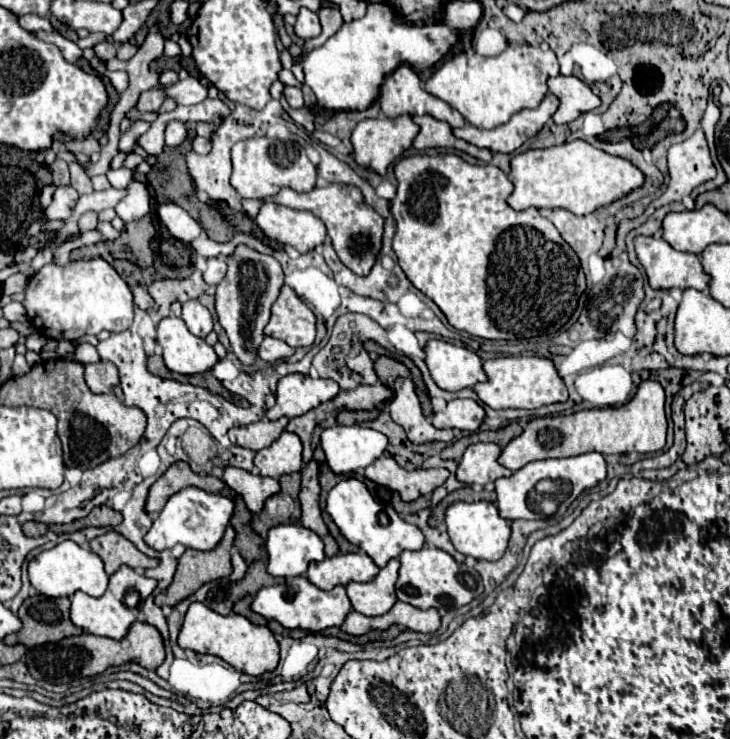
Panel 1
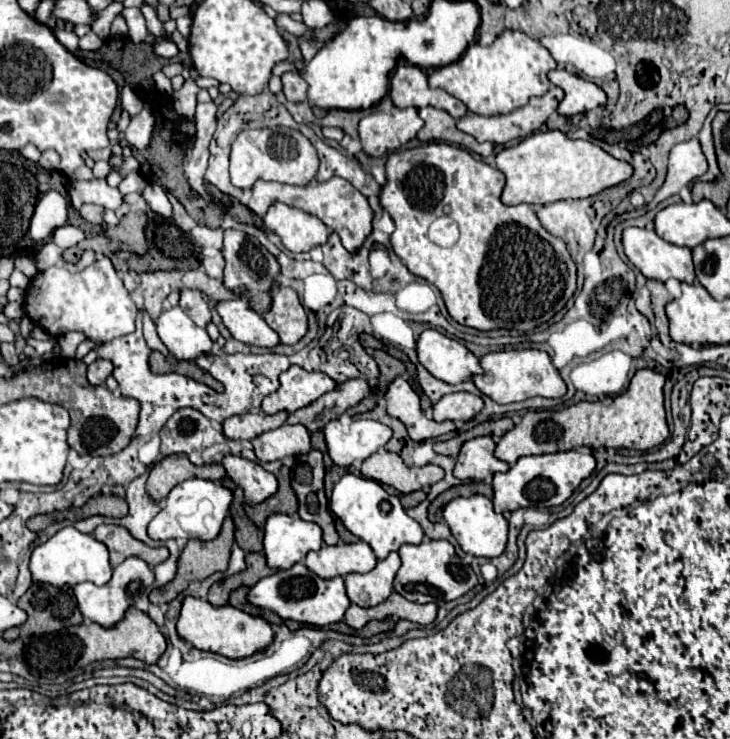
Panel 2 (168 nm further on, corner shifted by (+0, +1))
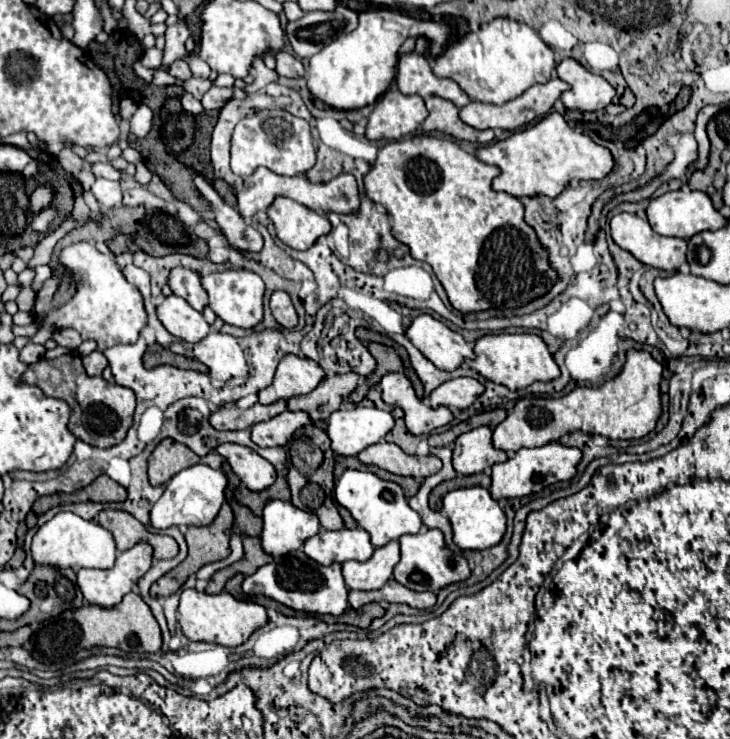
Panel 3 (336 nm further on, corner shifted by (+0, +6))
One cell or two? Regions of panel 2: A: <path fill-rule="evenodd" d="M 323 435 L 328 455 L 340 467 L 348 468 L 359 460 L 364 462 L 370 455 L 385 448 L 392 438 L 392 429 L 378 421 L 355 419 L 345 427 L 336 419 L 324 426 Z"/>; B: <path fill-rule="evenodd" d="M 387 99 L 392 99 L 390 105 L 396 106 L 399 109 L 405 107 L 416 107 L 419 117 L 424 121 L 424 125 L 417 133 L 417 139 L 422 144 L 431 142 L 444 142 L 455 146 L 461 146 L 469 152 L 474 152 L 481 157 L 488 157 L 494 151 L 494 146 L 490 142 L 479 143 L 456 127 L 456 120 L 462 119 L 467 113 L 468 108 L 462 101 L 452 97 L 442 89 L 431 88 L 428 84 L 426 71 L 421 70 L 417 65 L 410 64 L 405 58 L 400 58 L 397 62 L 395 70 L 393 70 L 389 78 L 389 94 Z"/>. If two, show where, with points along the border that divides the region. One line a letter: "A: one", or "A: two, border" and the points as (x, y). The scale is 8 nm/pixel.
A: one
B: two, border (418, 110), (423, 106), (435, 106), (445, 110), (455, 120)

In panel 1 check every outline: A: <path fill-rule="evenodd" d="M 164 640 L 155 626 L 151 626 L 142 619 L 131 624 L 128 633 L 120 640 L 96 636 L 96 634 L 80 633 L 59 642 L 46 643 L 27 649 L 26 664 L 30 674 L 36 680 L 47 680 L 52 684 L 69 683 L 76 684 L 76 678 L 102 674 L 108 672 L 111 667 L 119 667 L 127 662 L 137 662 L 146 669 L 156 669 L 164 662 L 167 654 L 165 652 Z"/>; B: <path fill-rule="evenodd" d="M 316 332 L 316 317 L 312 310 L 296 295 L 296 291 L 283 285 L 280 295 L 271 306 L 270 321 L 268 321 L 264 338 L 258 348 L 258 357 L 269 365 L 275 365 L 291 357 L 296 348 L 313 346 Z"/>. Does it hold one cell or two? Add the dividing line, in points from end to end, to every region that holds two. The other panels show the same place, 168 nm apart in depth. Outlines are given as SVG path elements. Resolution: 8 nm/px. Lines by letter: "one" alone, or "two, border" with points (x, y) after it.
A: one
B: two, border (265, 335), (282, 339), (295, 348)

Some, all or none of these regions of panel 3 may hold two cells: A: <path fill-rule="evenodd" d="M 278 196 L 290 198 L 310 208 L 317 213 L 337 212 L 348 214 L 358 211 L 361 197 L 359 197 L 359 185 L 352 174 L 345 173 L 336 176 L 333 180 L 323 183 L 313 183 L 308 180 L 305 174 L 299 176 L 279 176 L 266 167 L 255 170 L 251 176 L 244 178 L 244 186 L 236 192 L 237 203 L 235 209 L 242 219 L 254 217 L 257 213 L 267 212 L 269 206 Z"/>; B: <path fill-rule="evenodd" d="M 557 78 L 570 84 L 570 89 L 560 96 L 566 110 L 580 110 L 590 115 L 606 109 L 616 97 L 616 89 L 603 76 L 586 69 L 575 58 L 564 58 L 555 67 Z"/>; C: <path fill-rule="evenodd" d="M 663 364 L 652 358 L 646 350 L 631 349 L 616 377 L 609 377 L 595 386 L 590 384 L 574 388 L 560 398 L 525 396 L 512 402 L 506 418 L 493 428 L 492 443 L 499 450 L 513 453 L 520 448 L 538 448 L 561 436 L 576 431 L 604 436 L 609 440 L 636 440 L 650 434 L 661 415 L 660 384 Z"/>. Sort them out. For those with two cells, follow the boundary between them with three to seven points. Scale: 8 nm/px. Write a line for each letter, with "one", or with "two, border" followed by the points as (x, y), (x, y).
A: one
B: one
C: one

